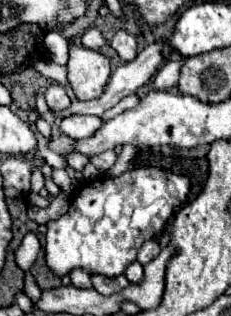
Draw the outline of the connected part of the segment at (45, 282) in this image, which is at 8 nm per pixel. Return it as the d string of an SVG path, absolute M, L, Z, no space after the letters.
M40 251L40 255L38 255L36 263L28 269L28 273L34 277L34 281L38 283L38 287L40 287L42 291L46 291L46 289L56 289L56 287L60 287L60 285L62 285L62 281L60 281L58 277L54 277L54 275L52 275L52 271L46 267L44 251Z

